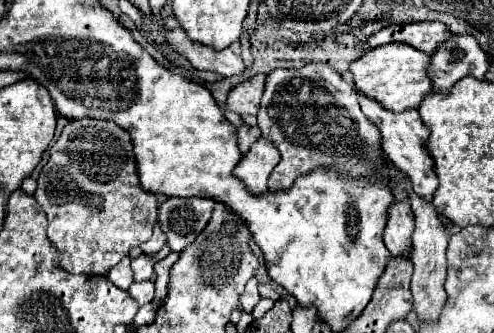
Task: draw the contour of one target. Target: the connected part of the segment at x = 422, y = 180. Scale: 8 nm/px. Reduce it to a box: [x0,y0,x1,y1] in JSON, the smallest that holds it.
[359,94,437,198]

